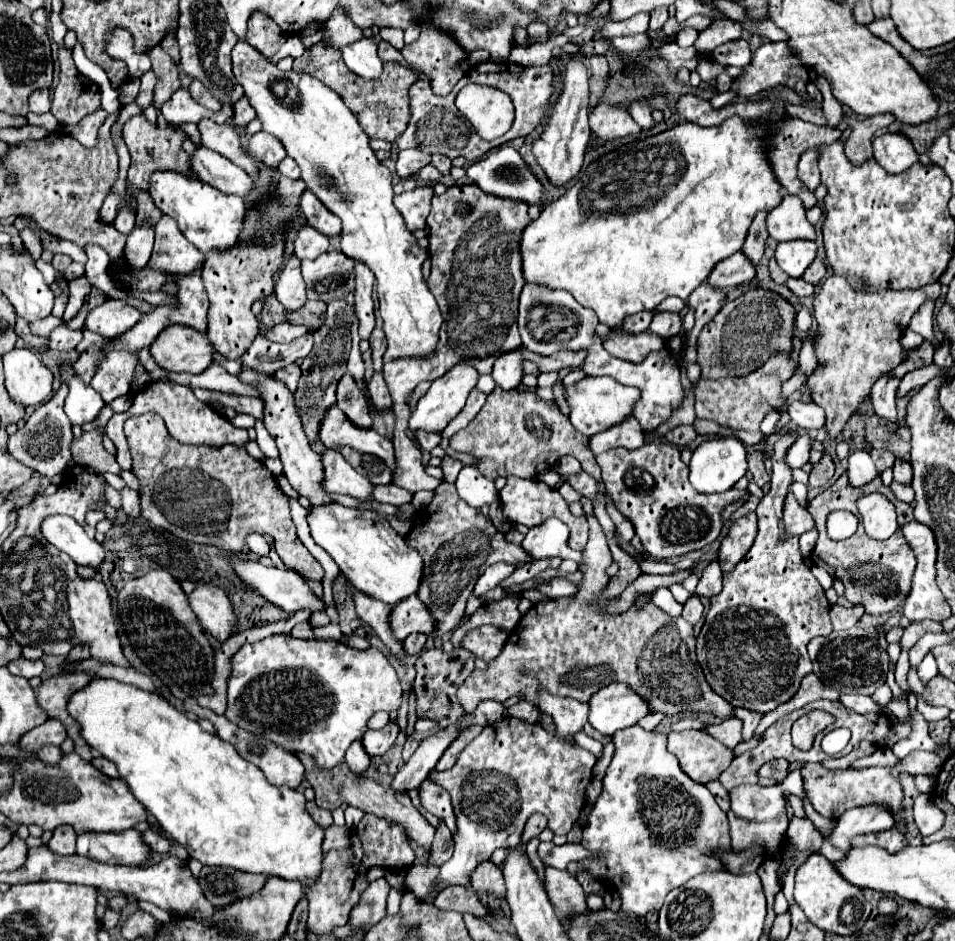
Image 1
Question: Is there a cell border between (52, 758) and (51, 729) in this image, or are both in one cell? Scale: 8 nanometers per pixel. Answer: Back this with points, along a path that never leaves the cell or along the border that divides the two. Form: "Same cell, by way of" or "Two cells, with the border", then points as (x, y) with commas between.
Two cells, with the border (35, 755), (36, 752), (42, 746), (48, 744), (53, 744), (54, 746), (60, 747)

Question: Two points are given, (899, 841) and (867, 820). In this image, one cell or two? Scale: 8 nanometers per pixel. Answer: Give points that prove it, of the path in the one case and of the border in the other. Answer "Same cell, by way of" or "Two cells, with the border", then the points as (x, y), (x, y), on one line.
Two cells, with the border (853, 847), (851, 845), (851, 839), (854, 839), (855, 837), (866, 834), (877, 834), (878, 832), (890, 830), (890, 828), (896, 826)

